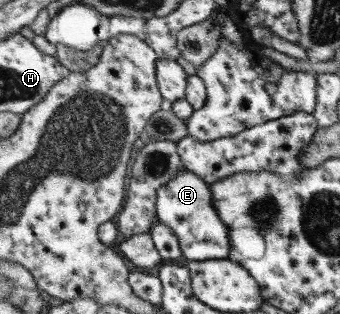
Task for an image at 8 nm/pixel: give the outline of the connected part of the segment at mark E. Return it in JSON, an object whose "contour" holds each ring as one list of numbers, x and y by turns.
{"contour":[[183,167,175,178,157,191,157,215,159,221,170,225,179,237,186,262,221,260,230,257,231,237,228,226,214,207,211,184,203,177]]}

